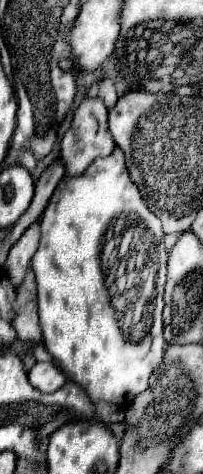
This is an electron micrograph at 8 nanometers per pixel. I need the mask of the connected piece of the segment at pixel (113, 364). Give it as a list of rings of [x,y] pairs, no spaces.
[[[116,148],[110,156],[94,160],[84,174],[58,184],[42,214],[42,240],[32,258],[46,350],[62,372],[88,392],[92,402],[106,400],[118,406],[130,404],[134,396],[148,388],[148,380],[162,364],[168,348],[162,336],[162,320],[154,314],[150,316],[146,342],[126,342],[104,284],[100,266],[102,236],[112,218],[128,212],[152,216],[138,186],[128,176],[122,150]]]

